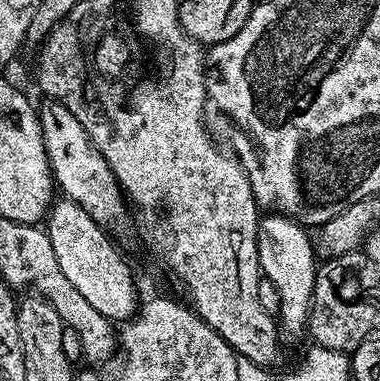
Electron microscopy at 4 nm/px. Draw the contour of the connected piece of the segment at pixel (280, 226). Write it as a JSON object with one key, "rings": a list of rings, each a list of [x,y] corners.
{"rings":[[[265,214],[257,226],[257,257],[264,279],[275,286],[279,294],[279,310],[276,319],[282,333],[297,336],[306,331],[309,322],[309,307],[315,286],[315,274],[319,263],[315,244],[306,229],[291,216]]]}

